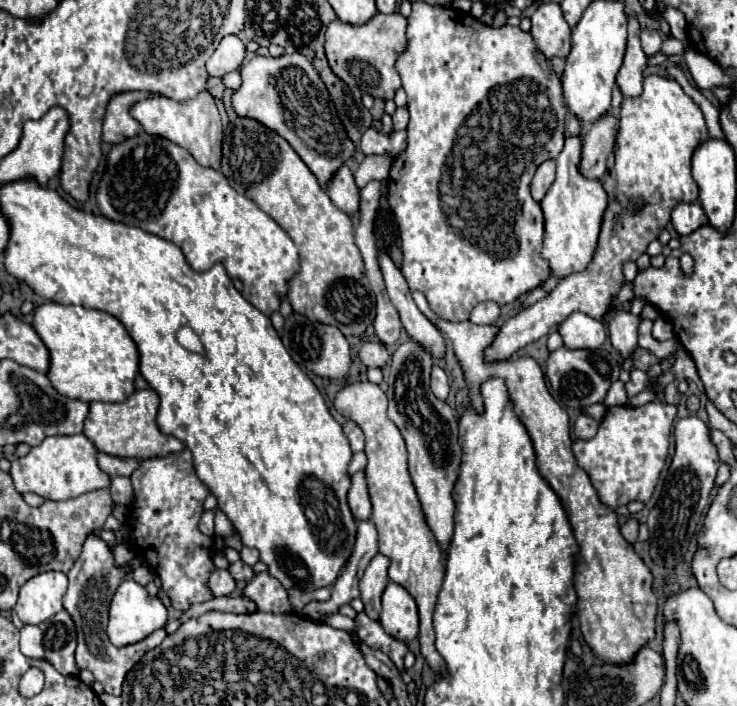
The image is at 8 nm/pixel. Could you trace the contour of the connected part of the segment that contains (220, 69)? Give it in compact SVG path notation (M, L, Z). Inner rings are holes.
M228 35L228 37L224 37L220 41L218 49L208 59L208 63L206 63L208 75L224 77L224 73L238 71L244 57L246 57L246 47L242 45L242 41L238 37L234 37L234 35Z

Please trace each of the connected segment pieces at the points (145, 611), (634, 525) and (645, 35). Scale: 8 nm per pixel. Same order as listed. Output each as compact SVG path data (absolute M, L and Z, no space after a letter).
M126 579L120 583L120 587L118 587L118 591L110 603L108 637L110 637L112 645L126 647L126 645L132 645L132 643L146 639L156 629L162 629L166 625L166 619L168 619L168 609L164 607L164 603L158 597L148 595L148 591L142 585L138 585L136 581Z
M630 517L624 525L622 525L622 535L624 535L624 539L628 541L628 543L634 543L636 541L636 537L638 537L638 521L634 519L634 517Z
M642 29L640 33L640 39L642 39L642 49L648 57L656 55L660 51L660 45L662 45L662 37L656 29Z

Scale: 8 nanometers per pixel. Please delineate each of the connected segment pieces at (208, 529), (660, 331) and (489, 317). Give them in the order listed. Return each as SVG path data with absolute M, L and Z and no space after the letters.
M204 511L200 519L200 531L204 535L214 535L214 511Z
M658 317L658 319L654 321L652 335L654 335L654 339L658 339L658 341L674 339L674 329L672 329L672 325L670 325L670 323L668 323L664 317Z
M486 301L486 303L478 303L470 315L470 321L476 323L476 325L490 325L498 319L500 315L500 307L492 301Z

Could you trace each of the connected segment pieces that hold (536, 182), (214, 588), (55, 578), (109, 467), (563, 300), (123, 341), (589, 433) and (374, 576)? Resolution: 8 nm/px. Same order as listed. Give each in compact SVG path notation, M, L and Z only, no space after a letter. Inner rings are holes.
M552 159L544 161L538 169L536 169L536 175L532 179L532 197L536 201L542 201L542 197L546 195L546 191L550 189L552 181L554 181L554 175L556 175L556 163Z
M214 569L210 579L208 579L208 589L212 591L214 597L220 595L230 595L234 591L234 579L230 577L230 573L226 569Z
M46 571L28 579L14 607L22 623L38 625L62 609L62 597L66 593L68 579L60 571Z
M102 451L96 453L96 459L98 459L98 467L104 473L108 473L110 477L118 477L118 475L130 477L132 471L138 467L138 461L136 459L120 459L120 457L102 453Z
M648 75L644 79L644 93L640 97L628 97L622 103L620 129L618 129L616 153L614 153L616 163L614 163L614 169L610 173L614 177L614 187L608 189L610 203L608 203L608 209L604 213L598 247L594 251L594 257L592 257L590 265L582 273L574 273L574 275L564 277L558 283L558 287L548 297L544 297L542 301L538 301L532 307L526 307L524 311L520 311L518 315L506 319L502 323L502 327L498 329L492 345L488 345L488 349L484 349L484 359L486 361L510 359L516 351L520 351L528 343L540 339L542 335L548 335L550 329L560 325L574 311L582 311L582 313L586 313L586 315L590 315L594 319L602 319L602 315L610 309L610 301L618 295L618 291L622 287L620 285L624 281L622 263L624 261L636 261L646 251L648 243L658 239L660 231L670 221L672 209L678 203L682 203L682 201L684 203L698 201L698 189L696 189L692 173L690 173L690 163L692 163L692 153L698 149L700 143L704 143L708 139L710 139L710 135L708 135L708 129L706 129L704 115L702 115L700 107L692 101L692 97L688 97L682 91L678 81L674 81L670 77Z
M44 303L34 309L34 331L50 351L48 379L60 395L86 403L120 403L134 393L140 355L126 327L110 313L76 305Z
M580 415L576 419L576 423L574 423L574 433L576 433L578 439L588 441L588 439L592 439L596 435L596 431L598 431L598 423L588 415Z
M378 553L370 565L364 571L364 577L360 579L360 599L364 601L364 611L370 619L378 619L380 615L380 601L382 601L382 593L388 585L388 557L384 557L382 553Z

